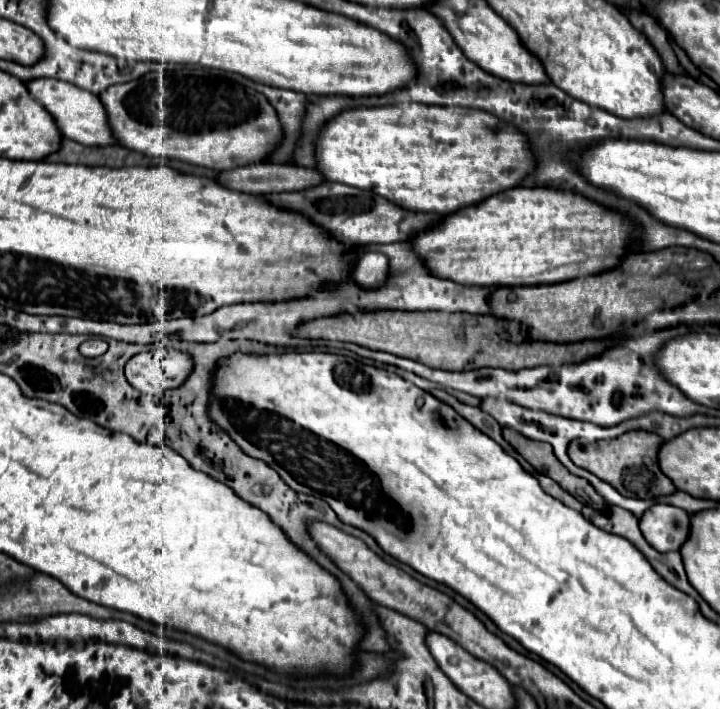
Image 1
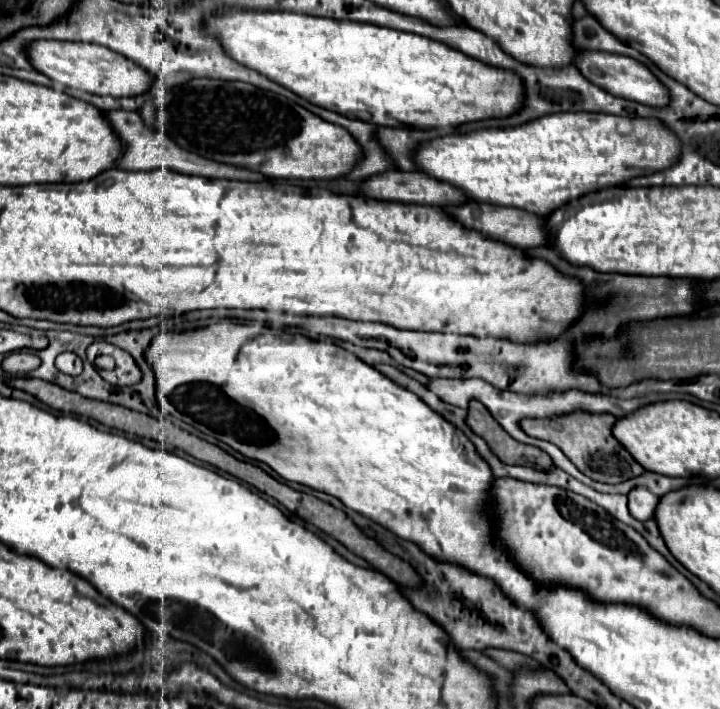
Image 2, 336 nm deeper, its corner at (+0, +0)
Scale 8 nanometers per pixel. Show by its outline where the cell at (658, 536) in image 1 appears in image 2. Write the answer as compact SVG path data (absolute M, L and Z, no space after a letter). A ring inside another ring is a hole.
M639 486L629 492L629 512L637 520L655 520L655 510L659 506L659 496L651 494L647 488Z

